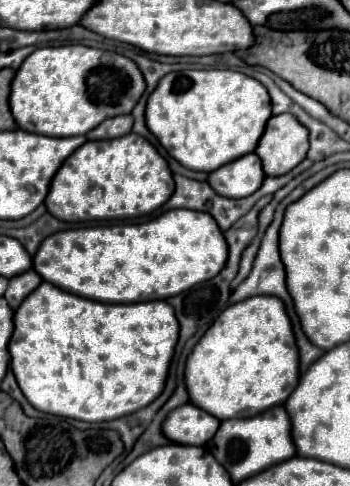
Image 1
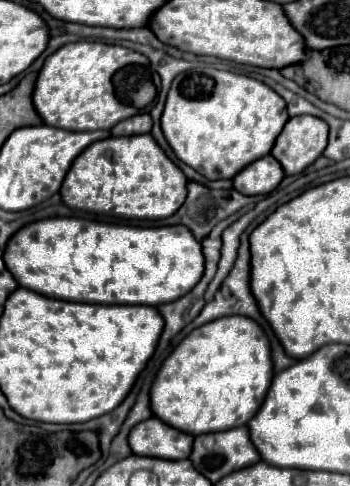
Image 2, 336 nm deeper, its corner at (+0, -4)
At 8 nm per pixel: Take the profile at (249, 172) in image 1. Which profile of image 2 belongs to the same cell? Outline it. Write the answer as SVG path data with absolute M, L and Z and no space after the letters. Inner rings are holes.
M267 154L259 160L255 160L253 164L249 164L247 168L243 168L233 178L233 186L235 186L235 190L239 190L247 196L269 194L271 190L275 190L279 186L283 176L285 176L283 166L271 154Z

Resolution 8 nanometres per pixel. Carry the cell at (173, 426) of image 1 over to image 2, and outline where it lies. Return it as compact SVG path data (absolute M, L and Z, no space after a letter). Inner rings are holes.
M159 418L143 420L129 432L129 448L133 454L139 456L183 460L189 456L191 444L191 434L179 432Z

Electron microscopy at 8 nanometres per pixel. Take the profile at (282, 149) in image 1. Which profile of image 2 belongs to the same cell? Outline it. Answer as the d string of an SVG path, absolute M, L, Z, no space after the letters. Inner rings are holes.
M315 116L289 118L279 134L271 154L281 162L287 176L303 172L325 150L329 140L329 126Z

